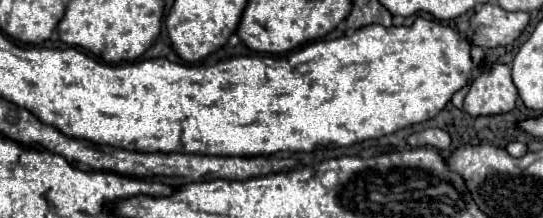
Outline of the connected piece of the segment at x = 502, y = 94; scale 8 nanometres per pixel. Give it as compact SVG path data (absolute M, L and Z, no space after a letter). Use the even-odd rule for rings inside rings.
M507 64L487 66L473 82L465 96L463 108L471 116L503 114L515 108L517 88L511 80L511 68Z

